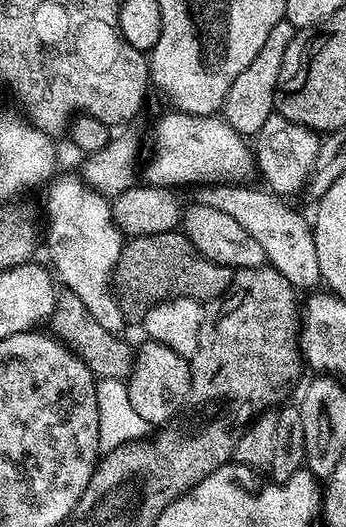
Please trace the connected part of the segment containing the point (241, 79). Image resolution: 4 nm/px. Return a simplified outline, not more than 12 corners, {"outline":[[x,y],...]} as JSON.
{"outline":[[282,20],[235,76],[223,117],[256,136],[275,112],[283,52],[295,31]]}

